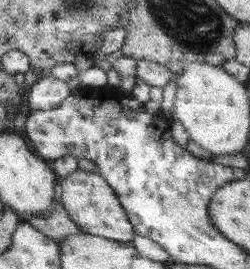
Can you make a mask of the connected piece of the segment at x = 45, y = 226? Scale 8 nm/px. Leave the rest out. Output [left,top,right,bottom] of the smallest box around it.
[28,196,82,242]

